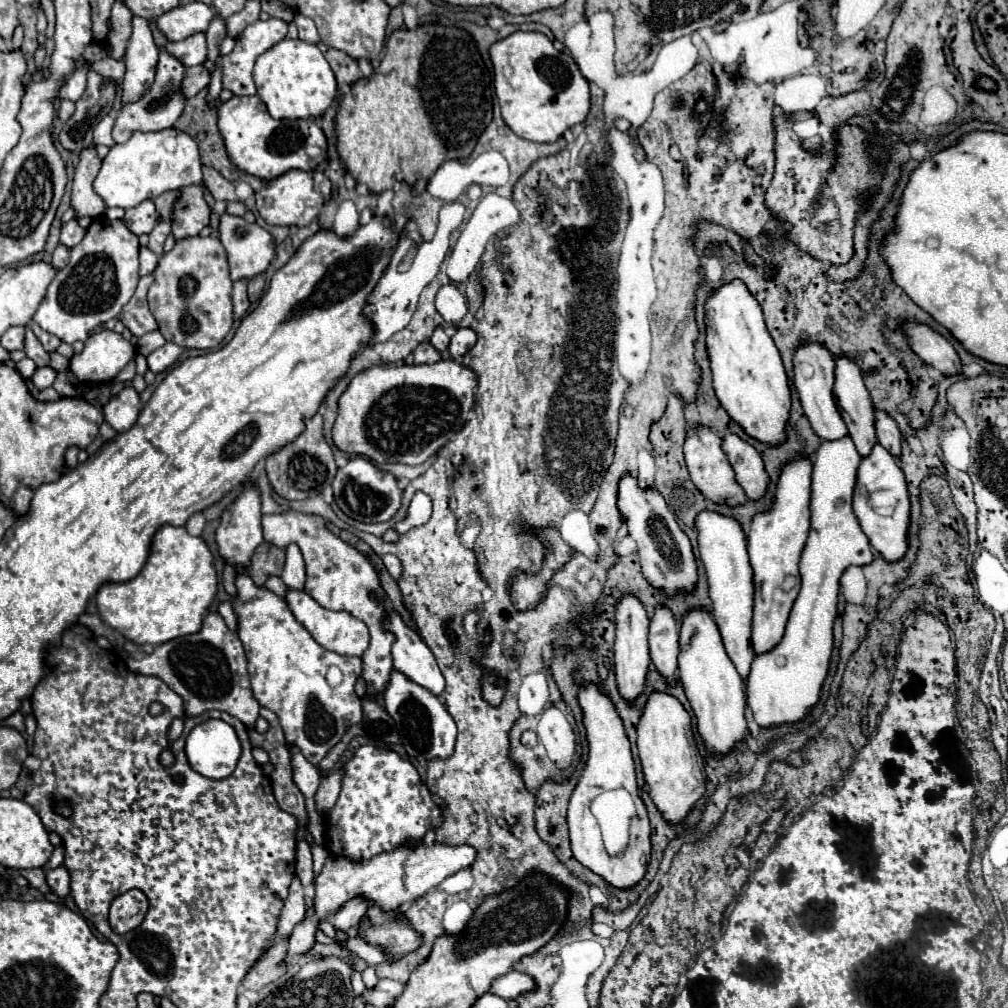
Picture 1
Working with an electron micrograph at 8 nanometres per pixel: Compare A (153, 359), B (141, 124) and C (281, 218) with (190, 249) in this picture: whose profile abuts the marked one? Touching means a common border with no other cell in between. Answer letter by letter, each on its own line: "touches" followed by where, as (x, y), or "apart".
A: touches (175, 344)
B: apart
C: apart

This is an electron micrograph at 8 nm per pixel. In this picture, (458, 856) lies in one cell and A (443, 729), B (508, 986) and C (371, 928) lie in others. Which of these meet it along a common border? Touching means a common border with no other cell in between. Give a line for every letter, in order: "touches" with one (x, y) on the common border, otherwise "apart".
A: apart
B: apart
C: touches (380, 908)

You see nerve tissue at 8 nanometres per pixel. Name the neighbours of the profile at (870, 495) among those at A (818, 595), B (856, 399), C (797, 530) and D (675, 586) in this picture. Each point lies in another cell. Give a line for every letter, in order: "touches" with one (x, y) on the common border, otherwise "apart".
A: touches (854, 511)
B: touches (870, 451)
C: apart
D: apart

